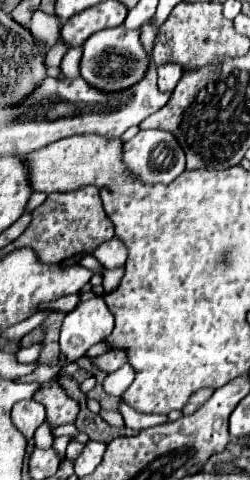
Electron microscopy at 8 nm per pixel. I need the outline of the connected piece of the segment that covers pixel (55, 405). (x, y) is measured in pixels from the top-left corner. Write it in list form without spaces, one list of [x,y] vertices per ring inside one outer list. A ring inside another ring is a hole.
[[[57,382],[51,388],[39,390],[35,394],[35,400],[39,400],[47,408],[47,418],[53,428],[61,426],[61,424],[75,422],[75,416],[79,412],[79,404],[75,400],[71,400]]]

